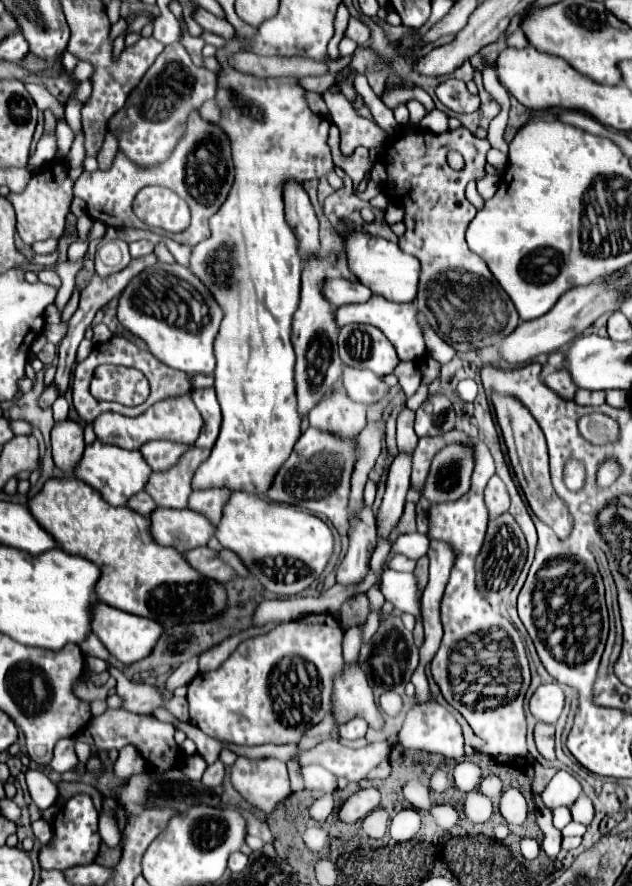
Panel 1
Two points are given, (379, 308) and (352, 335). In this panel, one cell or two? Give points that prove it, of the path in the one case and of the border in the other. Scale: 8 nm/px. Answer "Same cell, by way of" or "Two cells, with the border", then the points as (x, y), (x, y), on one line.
Two cells, with the border (339, 328), (351, 324), (368, 324), (377, 327), (392, 342), (401, 360)

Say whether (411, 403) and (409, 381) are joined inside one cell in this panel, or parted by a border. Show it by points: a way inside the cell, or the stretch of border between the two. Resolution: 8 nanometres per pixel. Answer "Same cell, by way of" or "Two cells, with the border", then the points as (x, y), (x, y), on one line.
Two cells, with the border (407, 398), (411, 398), (421, 384)

